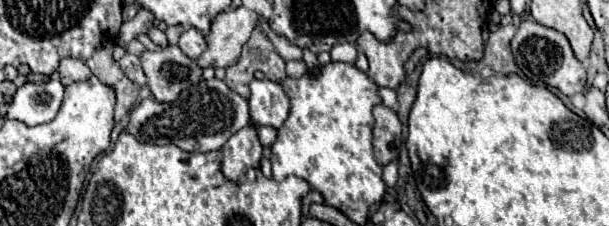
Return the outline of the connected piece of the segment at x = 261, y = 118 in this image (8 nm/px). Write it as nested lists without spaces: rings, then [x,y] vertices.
[[[267,78],[251,82],[249,106],[251,106],[251,118],[255,124],[273,126],[273,128],[281,128],[291,110],[291,104],[281,84],[271,82]]]

